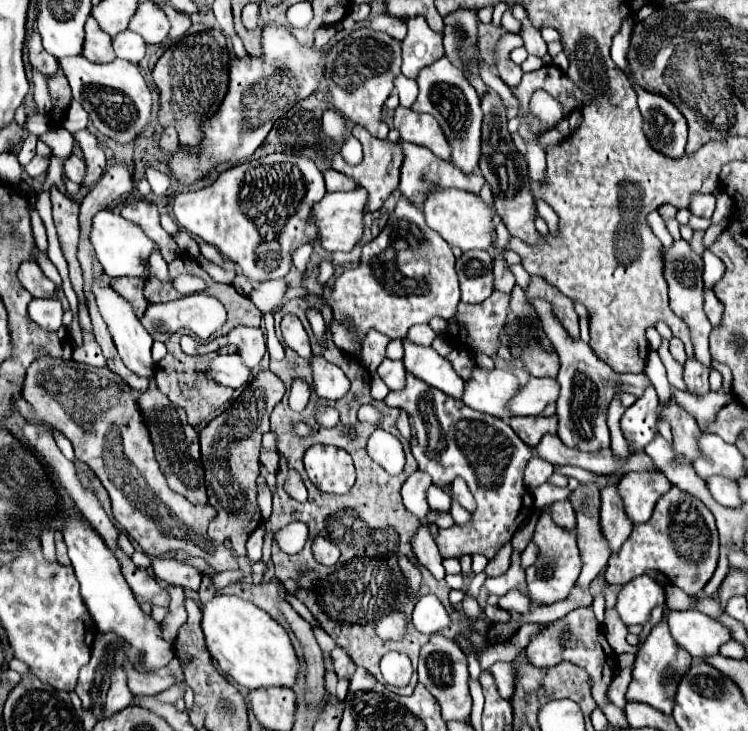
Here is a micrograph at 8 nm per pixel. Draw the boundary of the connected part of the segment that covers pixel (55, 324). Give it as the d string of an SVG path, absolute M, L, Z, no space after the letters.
M32 299L32 303L28 305L28 315L38 327L54 333L62 325L64 311L58 299Z

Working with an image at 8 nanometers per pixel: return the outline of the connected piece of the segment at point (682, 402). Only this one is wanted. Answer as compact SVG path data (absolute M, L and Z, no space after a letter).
M672 387L672 397L674 397L676 405L684 407L688 413L692 413L696 417L702 431L710 421L714 421L714 415L718 413L718 409L724 407L732 399L732 395L722 395L716 391L710 391L706 397L696 397L696 395L684 393L676 387Z

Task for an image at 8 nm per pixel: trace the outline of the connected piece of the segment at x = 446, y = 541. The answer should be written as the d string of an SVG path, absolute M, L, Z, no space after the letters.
M410 373L406 375L406 389L390 391L388 397L394 397L388 401L392 407L406 409L410 417L410 445L418 469L428 473L434 479L434 485L450 485L450 481L462 477L476 499L478 509L472 513L472 523L440 529L436 543L442 557L482 553L488 559L494 559L516 533L516 517L534 504L533 497L526 497L528 491L522 479L524 465L534 455L532 449L504 419L474 411L462 401L454 401L454 397L446 397L442 391L424 385Z

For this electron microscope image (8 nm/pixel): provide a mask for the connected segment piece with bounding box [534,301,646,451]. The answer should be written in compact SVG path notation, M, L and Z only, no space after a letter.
M534 301L534 307L542 315L542 327L548 339L552 341L554 349L560 355L560 397L558 397L558 437L564 441L564 445L580 451L598 451L610 447L610 431L606 425L606 409L614 397L616 383L620 381L620 387L624 387L630 393L644 393L646 391L646 375L616 375L602 359L596 357L596 353L584 343L570 339L570 335L564 331L564 327L556 321L552 315L552 309L544 301Z

